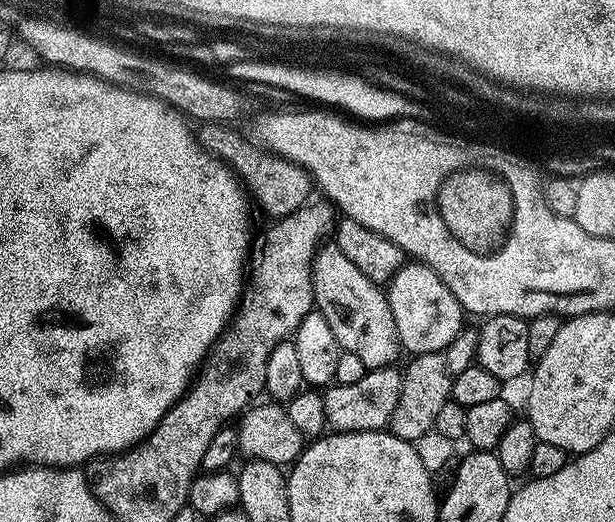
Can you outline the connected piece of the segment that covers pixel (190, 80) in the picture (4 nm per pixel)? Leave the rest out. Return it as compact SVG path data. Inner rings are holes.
M38 18L31 19L23 22L22 36L30 43L31 50L42 59L39 61L47 65L69 68L72 72L88 72L109 84L128 88L132 92L144 92L147 96L154 96L170 107L177 108L183 116L194 122L238 122L246 112L247 97L241 92L242 97L236 89L229 88L218 80L209 80L190 68L177 68L176 65L165 64L162 60L137 56L115 44L97 44L94 40L86 39L86 35L75 35L74 30L60 30Z

